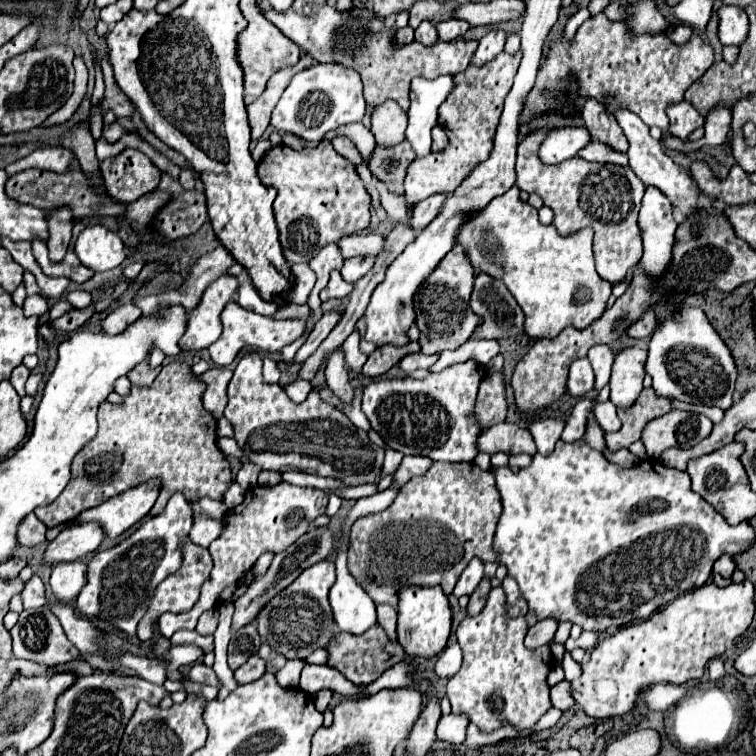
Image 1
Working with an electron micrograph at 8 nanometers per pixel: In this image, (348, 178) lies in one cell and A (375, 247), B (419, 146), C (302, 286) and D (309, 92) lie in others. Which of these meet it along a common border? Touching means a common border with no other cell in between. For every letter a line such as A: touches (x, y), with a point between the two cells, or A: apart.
A: touches (350, 234)
B: apart
C: touches (299, 262)
D: touches (315, 143)

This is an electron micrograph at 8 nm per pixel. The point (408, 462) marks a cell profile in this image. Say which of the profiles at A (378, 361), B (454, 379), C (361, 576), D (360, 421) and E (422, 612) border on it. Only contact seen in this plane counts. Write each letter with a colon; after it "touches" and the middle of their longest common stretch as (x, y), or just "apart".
A: apart
B: touches (420, 454)
C: touches (418, 475)
D: apart
E: apart

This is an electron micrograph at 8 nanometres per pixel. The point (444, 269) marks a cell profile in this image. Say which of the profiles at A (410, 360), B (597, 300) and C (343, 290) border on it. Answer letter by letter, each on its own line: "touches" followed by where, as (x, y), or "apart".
A: touches (429, 354)
B: touches (467, 257)
C: apart

